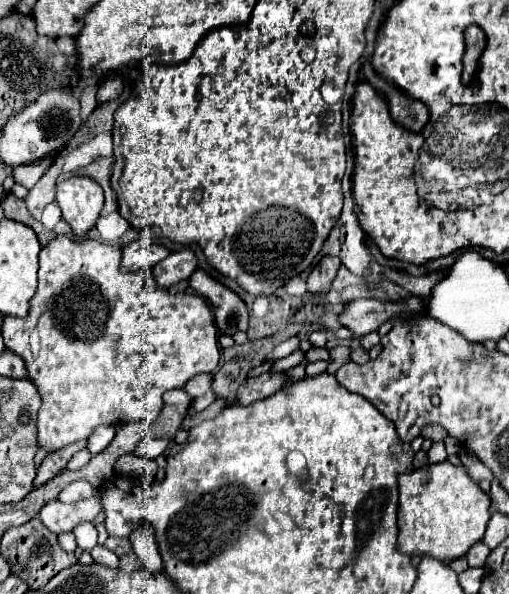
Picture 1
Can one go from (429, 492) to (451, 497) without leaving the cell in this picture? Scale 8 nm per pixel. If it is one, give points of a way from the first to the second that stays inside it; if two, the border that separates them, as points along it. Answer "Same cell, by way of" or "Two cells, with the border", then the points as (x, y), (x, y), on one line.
Same cell, by way of (440, 494)

